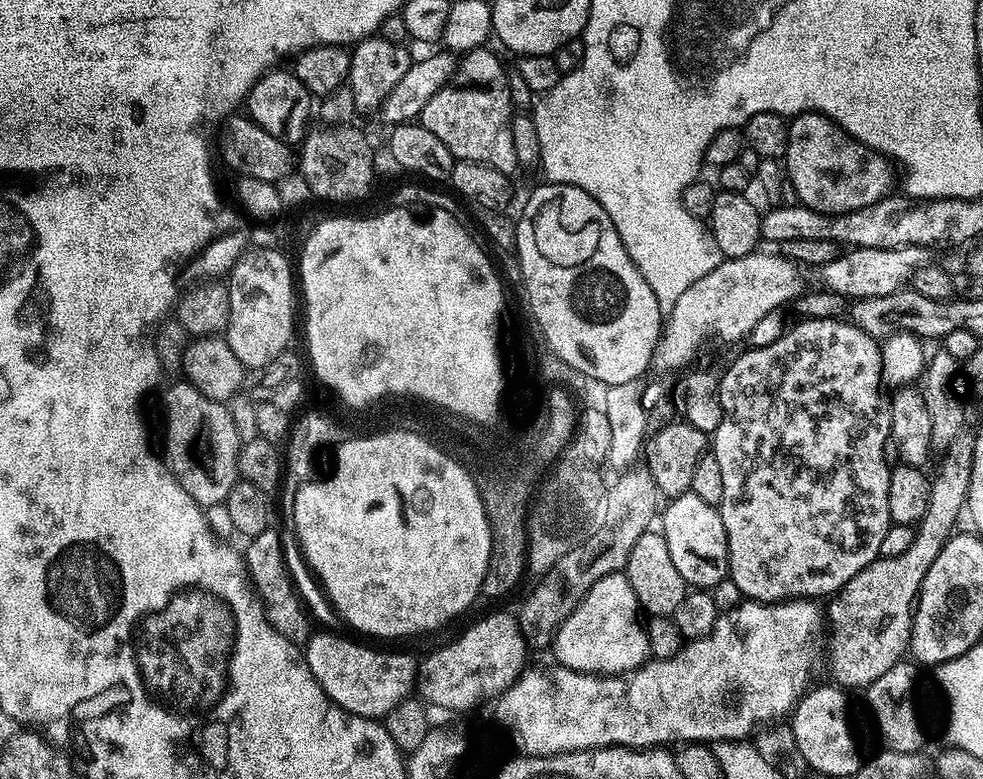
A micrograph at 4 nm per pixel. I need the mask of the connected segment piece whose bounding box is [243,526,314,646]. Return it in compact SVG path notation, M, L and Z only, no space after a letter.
M269 526L262 534L251 537L247 544L248 552L243 553L243 558L248 566L248 578L256 589L256 595L264 604L264 613L270 626L274 626L274 630L278 630L278 634L282 634L282 638L292 644L307 645L309 638L314 635L314 627L312 628L312 620L296 593L296 584L288 573L288 564L284 561L284 544L275 532L275 527Z

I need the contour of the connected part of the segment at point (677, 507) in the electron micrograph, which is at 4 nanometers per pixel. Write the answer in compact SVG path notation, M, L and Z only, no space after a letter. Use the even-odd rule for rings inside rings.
M692 491L671 497L665 504L668 505L662 508L662 531L670 558L678 574L682 574L684 583L696 590L711 590L718 582L729 579L726 526L722 526L719 507L702 502L702 498Z

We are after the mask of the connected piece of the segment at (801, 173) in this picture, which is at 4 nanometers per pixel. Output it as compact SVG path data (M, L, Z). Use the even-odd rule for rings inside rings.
M803 112L800 116L791 117L788 125L788 149L782 157L782 164L786 169L787 183L794 186L797 201L805 208L813 208L815 212L822 212L826 216L840 216L844 212L862 210L862 206L883 200L893 191L893 165L888 157L858 142L820 112Z

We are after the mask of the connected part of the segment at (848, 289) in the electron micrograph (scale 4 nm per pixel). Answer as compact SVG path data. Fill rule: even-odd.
M919 244L905 248L853 248L845 254L837 254L833 260L818 269L818 276L825 289L836 292L849 301L862 298L882 298L882 294L894 294L911 281L913 275L929 267L929 249Z

